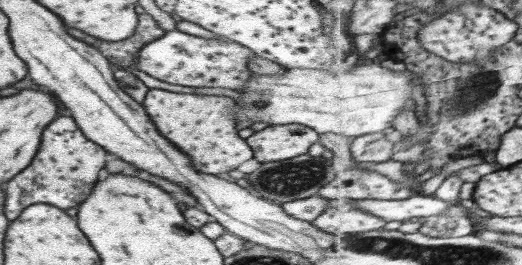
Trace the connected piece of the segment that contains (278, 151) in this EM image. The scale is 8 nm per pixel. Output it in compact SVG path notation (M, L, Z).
M299 124L267 126L246 142L259 163L291 159L326 146L316 131Z

